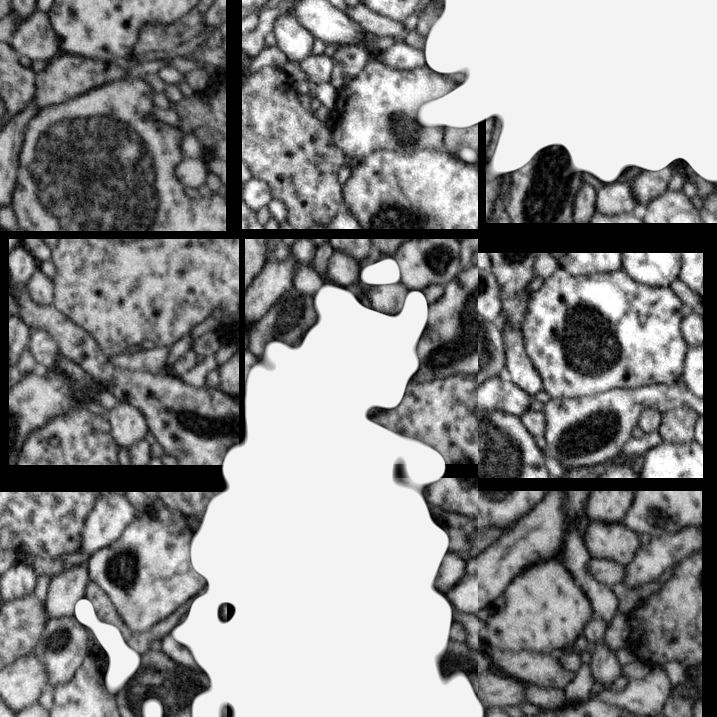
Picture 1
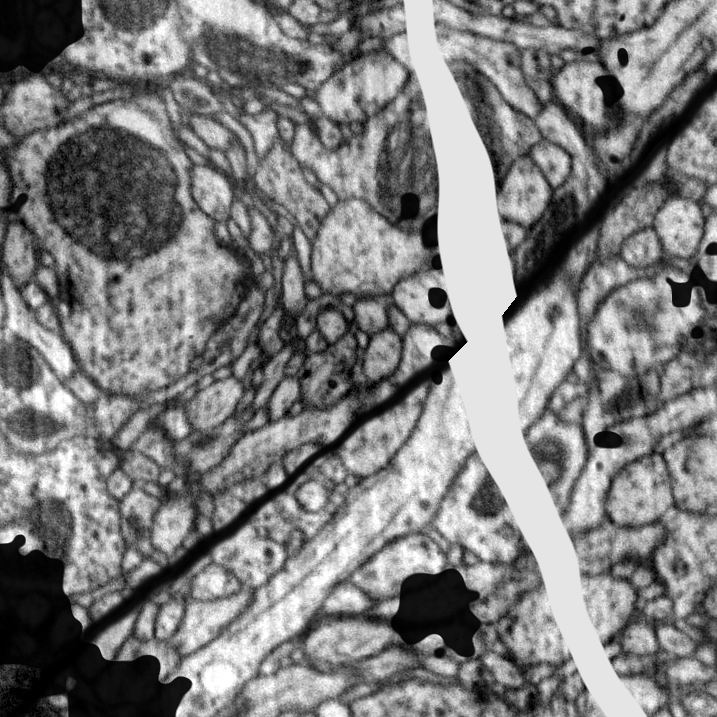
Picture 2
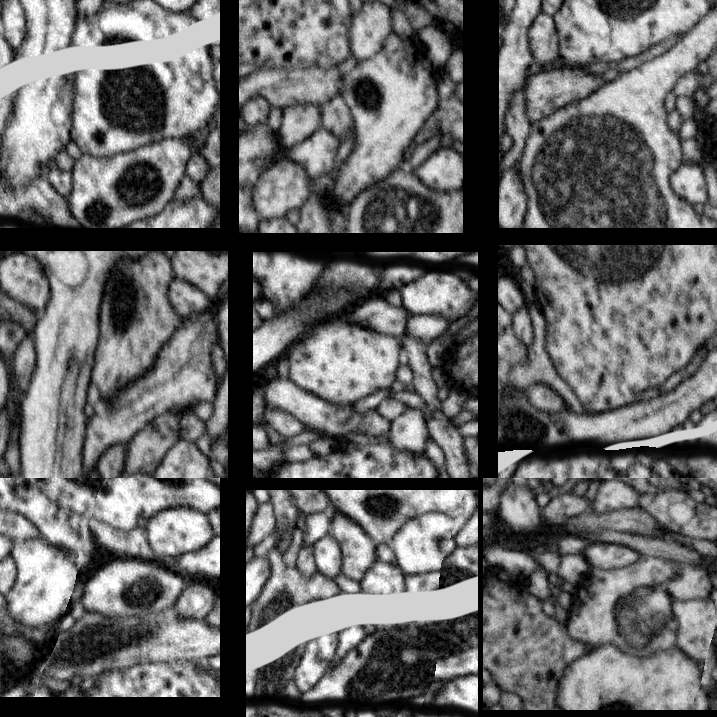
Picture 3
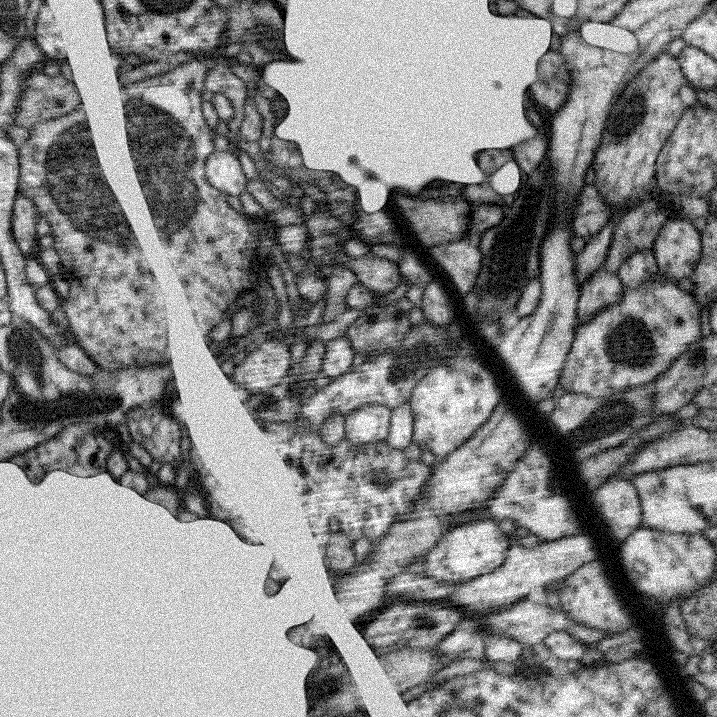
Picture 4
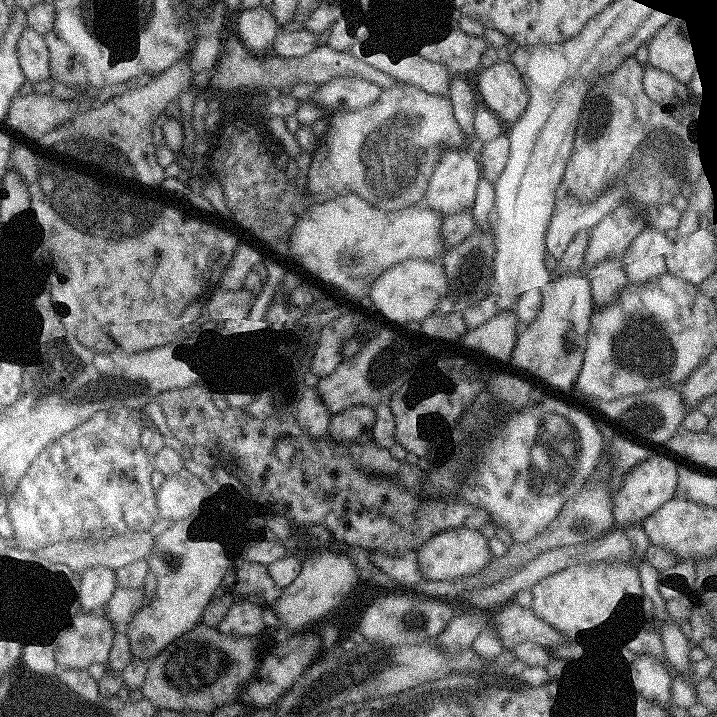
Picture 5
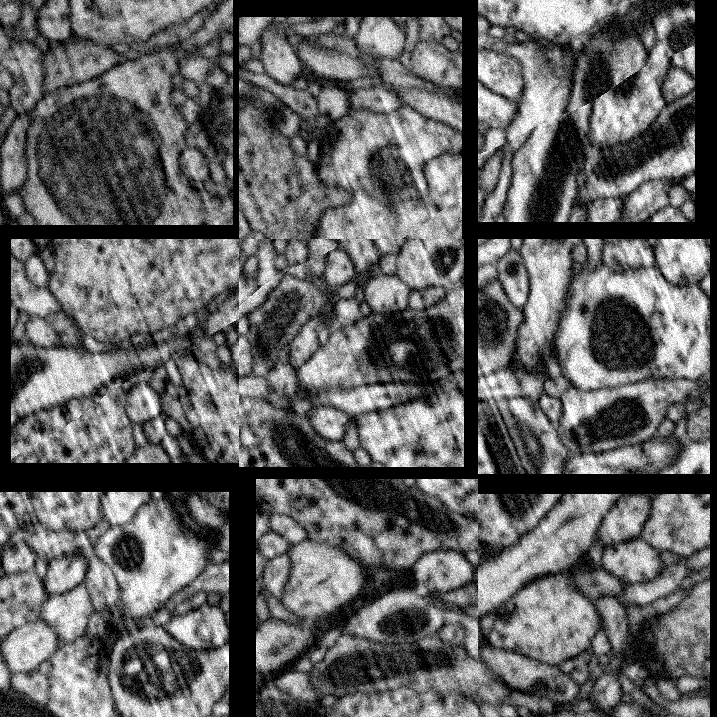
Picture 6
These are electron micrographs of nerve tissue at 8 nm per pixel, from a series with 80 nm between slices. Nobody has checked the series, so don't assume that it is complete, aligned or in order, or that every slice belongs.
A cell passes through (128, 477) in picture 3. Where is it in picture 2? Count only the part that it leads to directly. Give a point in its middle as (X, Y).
(643, 251)

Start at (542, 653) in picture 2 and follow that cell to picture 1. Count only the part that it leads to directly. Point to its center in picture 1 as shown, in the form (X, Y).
(543, 611)

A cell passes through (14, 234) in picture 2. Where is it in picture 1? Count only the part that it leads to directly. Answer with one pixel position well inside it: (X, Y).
(3, 164)

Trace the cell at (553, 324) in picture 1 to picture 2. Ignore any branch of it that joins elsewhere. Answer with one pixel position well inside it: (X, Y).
(636, 331)

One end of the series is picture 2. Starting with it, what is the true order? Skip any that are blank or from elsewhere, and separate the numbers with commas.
2, 4, 5, 3, 6, 1

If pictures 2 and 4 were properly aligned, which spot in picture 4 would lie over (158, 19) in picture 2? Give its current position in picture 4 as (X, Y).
(187, 1)

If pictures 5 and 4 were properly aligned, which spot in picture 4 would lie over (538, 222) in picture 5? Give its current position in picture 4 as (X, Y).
(571, 207)

